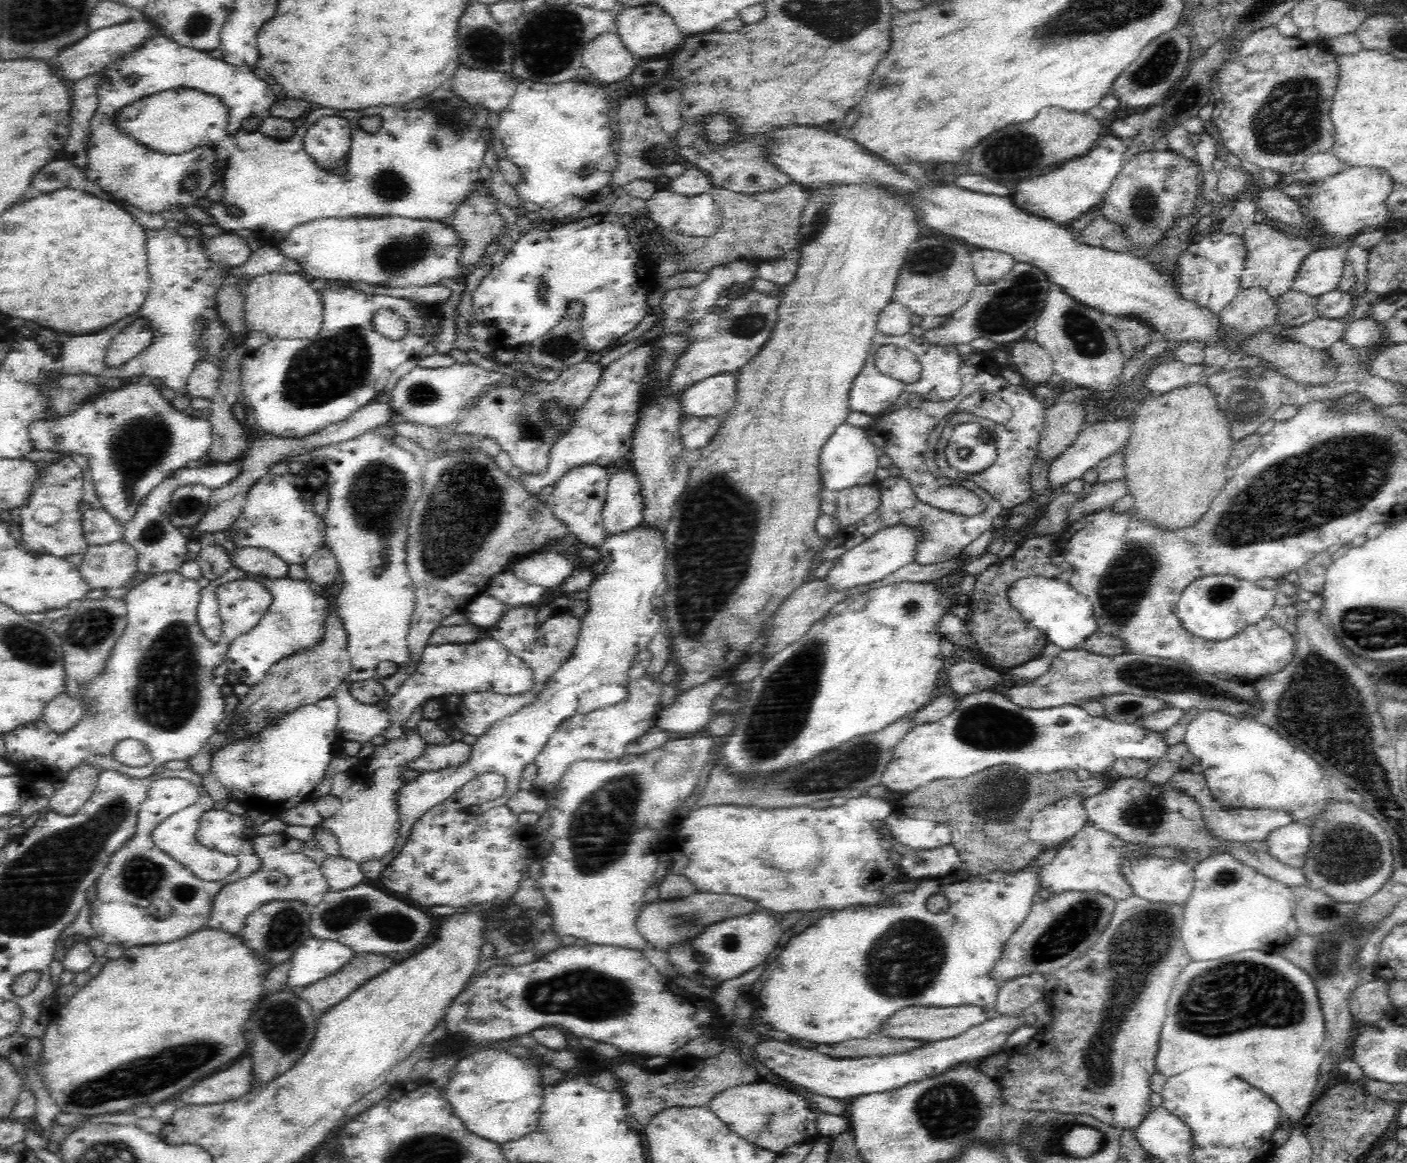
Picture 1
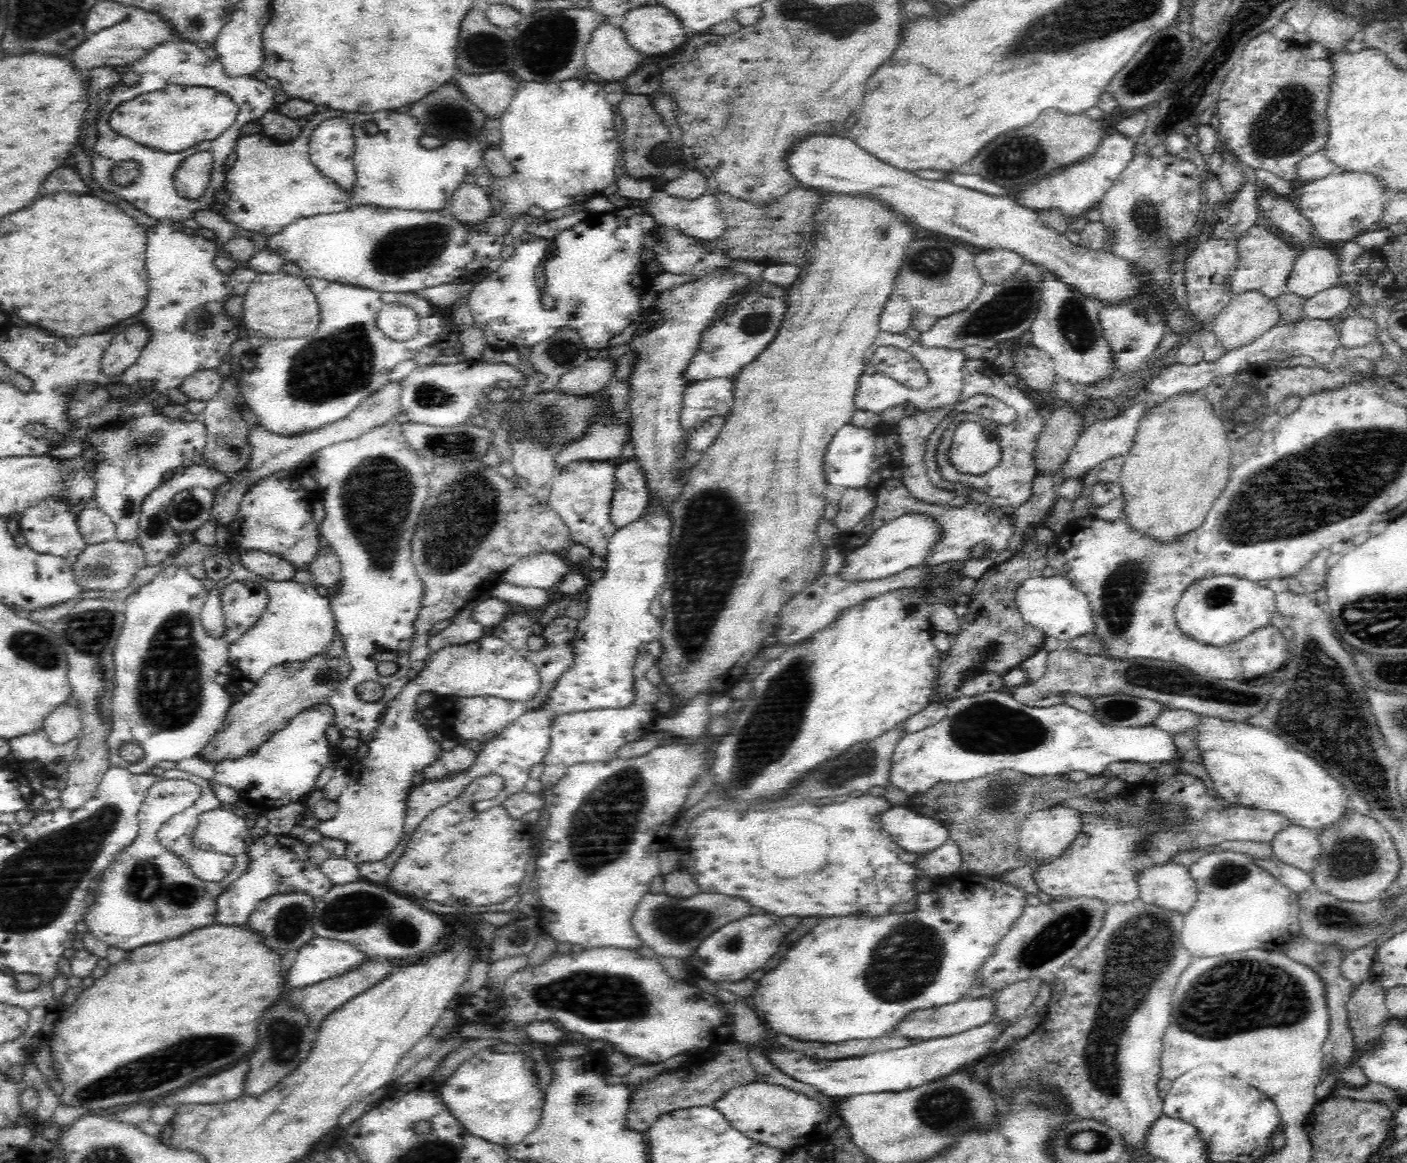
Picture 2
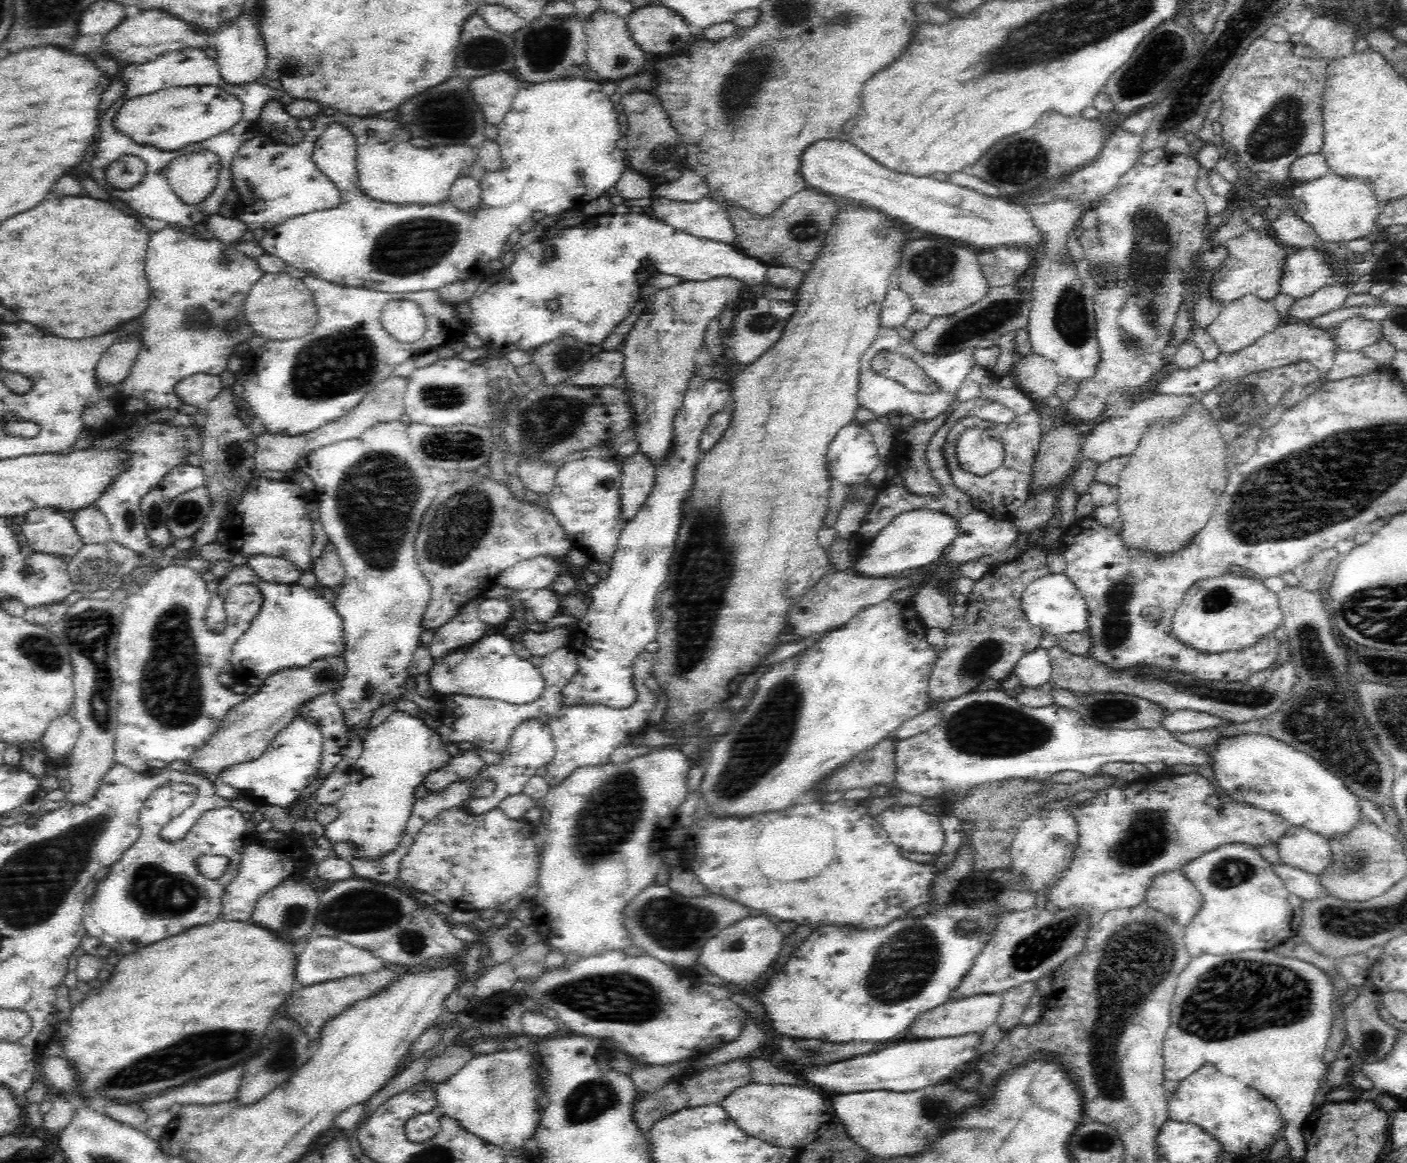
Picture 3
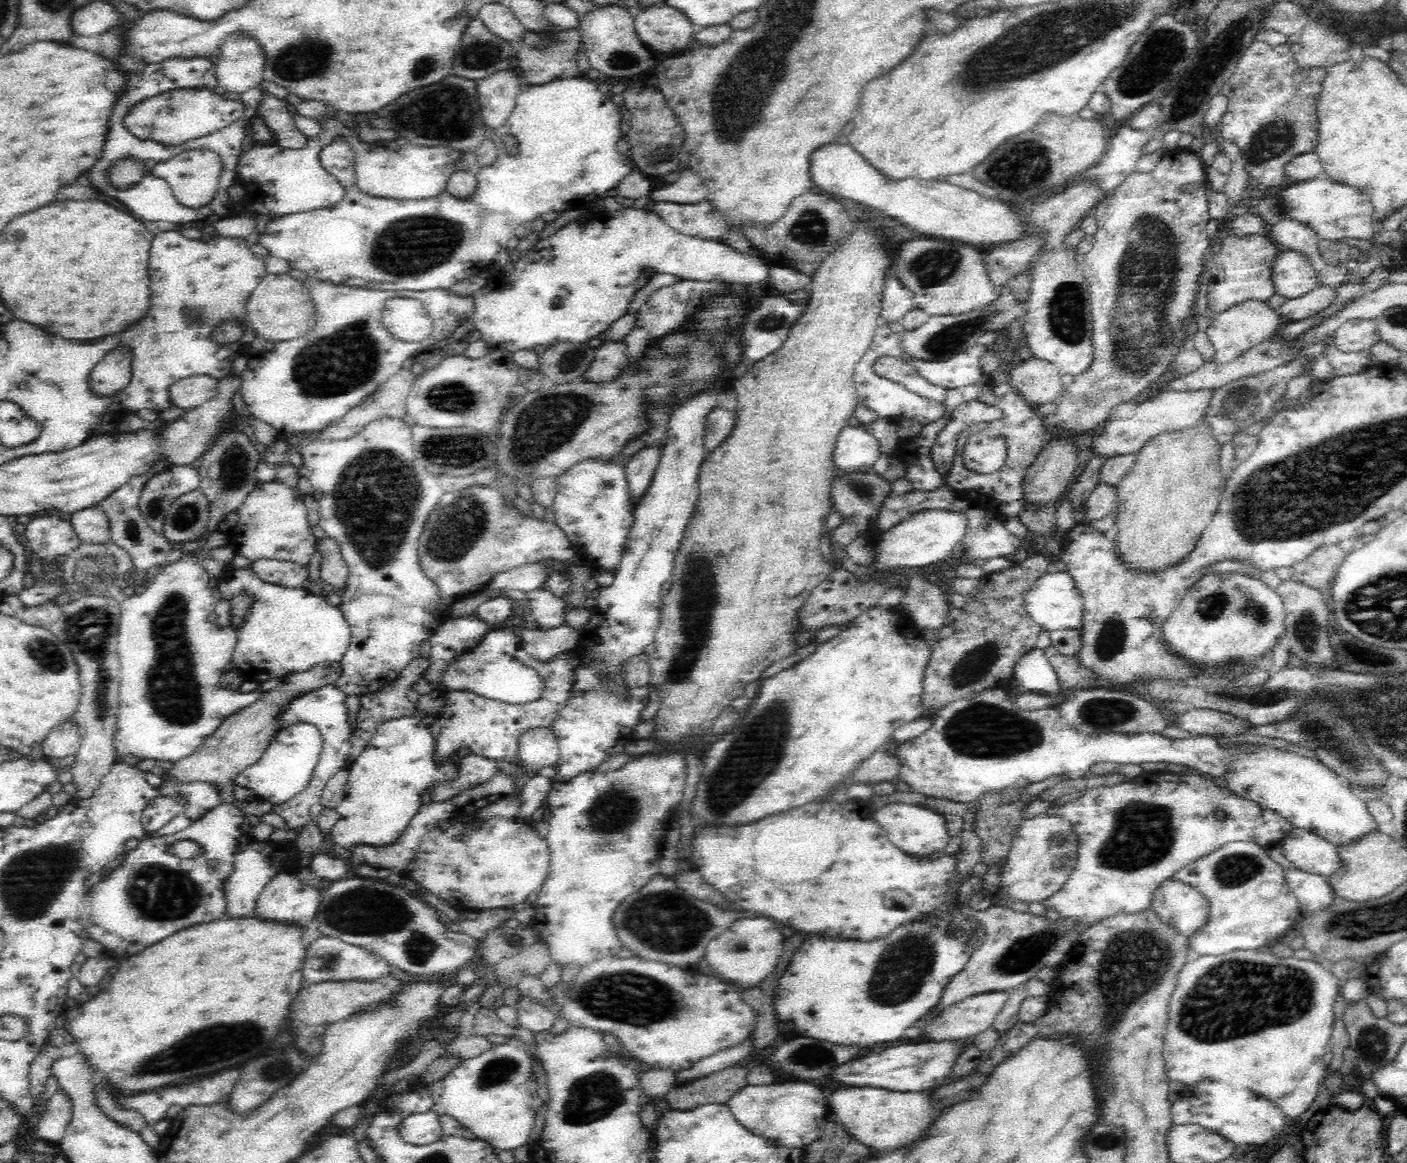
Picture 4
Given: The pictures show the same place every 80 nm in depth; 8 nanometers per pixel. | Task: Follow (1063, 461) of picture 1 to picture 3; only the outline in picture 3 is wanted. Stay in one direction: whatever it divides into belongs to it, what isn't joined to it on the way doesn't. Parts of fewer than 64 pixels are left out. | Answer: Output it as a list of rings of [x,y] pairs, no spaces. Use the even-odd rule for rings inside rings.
[[[1153,394],[1144,400],[1134,399],[1132,406],[1128,408],[1126,414],[1121,417],[1111,416],[1100,423],[1096,423],[1096,426],[1082,438],[1083,441],[1079,446],[1074,467],[1084,462],[1093,462],[1099,465],[1114,457],[1129,456],[1136,450],[1139,438],[1147,429],[1148,425],[1151,425],[1154,421],[1161,421],[1162,419],[1177,419],[1192,401],[1200,399],[1200,397],[1201,395],[1194,396],[1192,394],[1180,394],[1178,396]]]

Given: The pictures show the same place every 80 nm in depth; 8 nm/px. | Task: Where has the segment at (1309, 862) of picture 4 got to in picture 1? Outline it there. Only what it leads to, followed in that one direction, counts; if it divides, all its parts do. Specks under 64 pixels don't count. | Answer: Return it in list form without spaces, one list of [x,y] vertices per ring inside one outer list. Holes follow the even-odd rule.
[[[1294,821],[1267,834],[1267,852],[1288,866],[1302,866],[1310,842],[1311,826]]]

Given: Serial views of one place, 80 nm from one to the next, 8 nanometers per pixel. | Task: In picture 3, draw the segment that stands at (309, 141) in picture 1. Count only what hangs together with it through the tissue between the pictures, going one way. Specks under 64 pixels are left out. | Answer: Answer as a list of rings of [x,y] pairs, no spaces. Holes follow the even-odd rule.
[[[576,76],[540,83],[519,80],[512,108],[498,124],[496,141],[500,144],[503,167],[497,171],[487,171],[481,179],[484,208],[476,212],[459,212],[449,200],[436,206],[420,204],[408,208],[386,206],[384,202],[363,196],[360,192],[354,134],[346,125],[334,121],[315,138],[312,158],[325,179],[333,181],[341,192],[342,204],[338,208],[288,218],[274,230],[266,230],[258,243],[264,252],[278,256],[286,265],[300,268],[307,275],[348,287],[364,286],[370,290],[410,296],[468,280],[488,262],[500,258],[502,246],[509,235],[530,219],[533,212],[559,214],[581,209],[584,204],[604,196],[607,190],[616,186],[627,164],[625,151],[618,148],[623,146],[624,136],[620,136],[623,128],[618,128],[618,122],[622,120],[618,120],[612,100],[602,94],[601,88],[600,83]]]

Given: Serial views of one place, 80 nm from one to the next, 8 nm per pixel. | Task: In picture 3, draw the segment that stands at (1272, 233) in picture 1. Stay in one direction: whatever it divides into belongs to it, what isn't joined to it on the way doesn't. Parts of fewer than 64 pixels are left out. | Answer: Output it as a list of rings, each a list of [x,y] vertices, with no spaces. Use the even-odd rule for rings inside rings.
[[[1266,228],[1250,229],[1240,237],[1226,240],[1230,258],[1226,264],[1212,276],[1210,289],[1214,298],[1230,302],[1245,294],[1257,294],[1265,299],[1273,299],[1282,293],[1282,276],[1286,268],[1290,248],[1280,243]]]

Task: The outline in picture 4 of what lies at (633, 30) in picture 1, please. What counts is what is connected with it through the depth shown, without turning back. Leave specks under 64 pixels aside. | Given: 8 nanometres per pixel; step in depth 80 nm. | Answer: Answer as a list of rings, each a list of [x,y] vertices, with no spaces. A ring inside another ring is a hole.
[[[666,4],[650,5],[634,12],[634,30],[650,52],[676,55],[694,43],[692,23]]]

